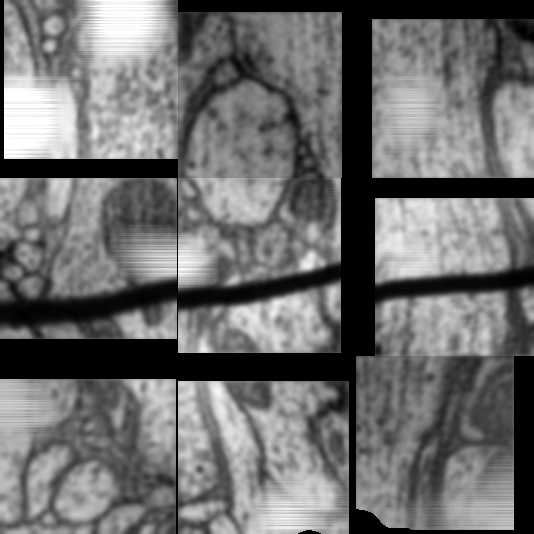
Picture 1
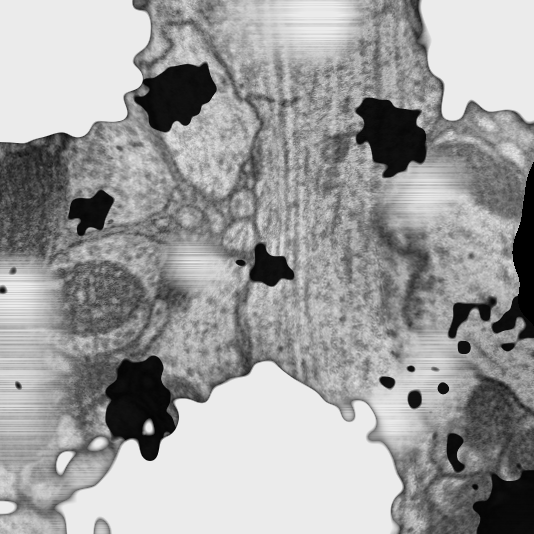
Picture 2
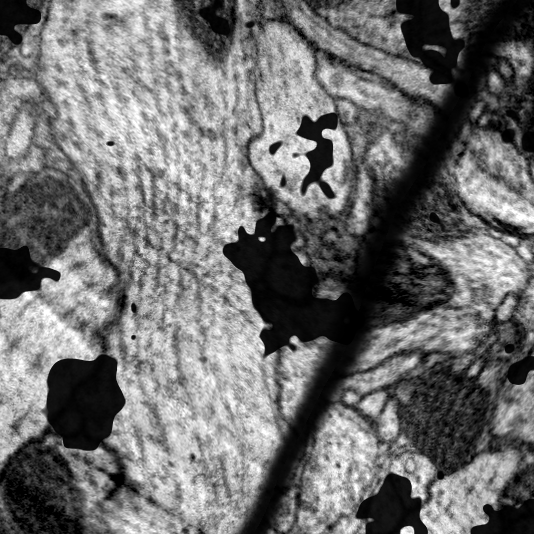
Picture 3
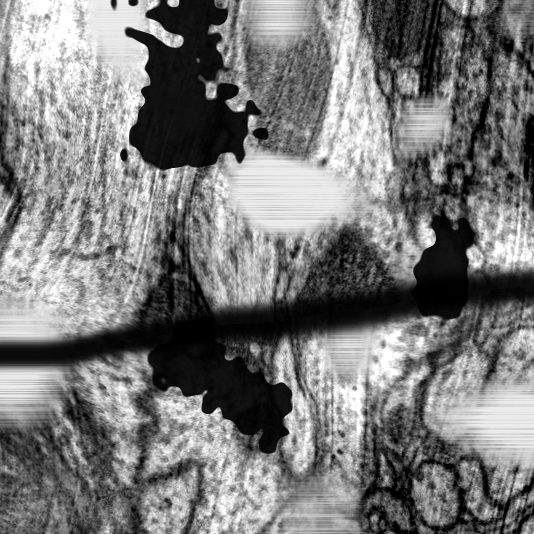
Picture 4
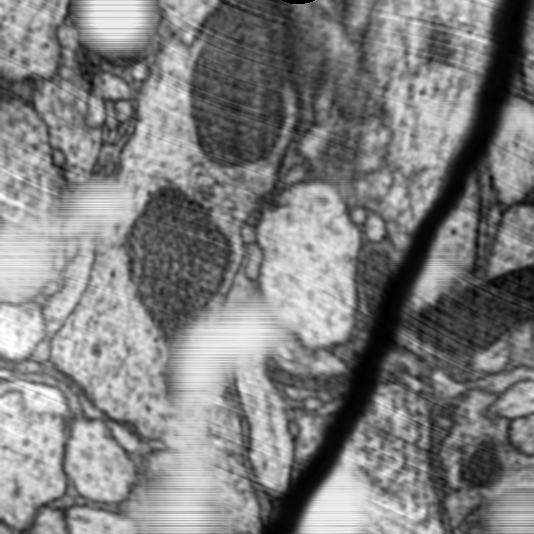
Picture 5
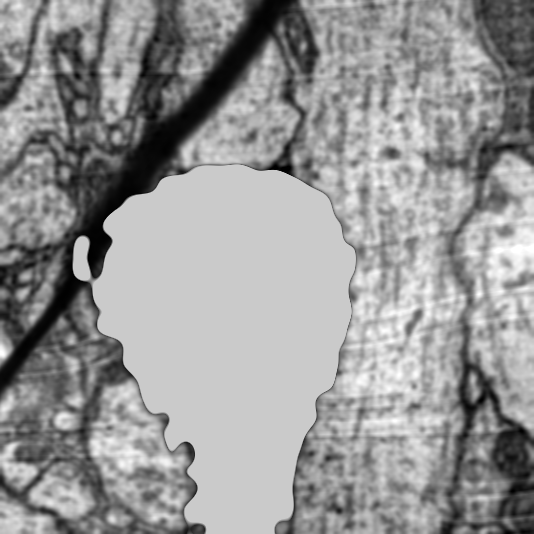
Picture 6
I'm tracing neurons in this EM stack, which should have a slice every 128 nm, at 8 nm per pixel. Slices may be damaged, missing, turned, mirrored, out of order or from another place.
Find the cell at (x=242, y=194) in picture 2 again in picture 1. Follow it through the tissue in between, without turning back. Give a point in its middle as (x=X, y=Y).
(x=308, y=207)

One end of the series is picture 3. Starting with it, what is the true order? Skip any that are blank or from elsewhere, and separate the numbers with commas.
3, 2, 6, 1, 4, 5

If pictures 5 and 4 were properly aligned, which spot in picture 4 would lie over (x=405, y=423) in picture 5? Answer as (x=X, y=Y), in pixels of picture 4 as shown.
(x=68, y=387)

